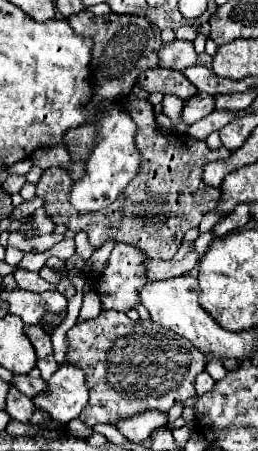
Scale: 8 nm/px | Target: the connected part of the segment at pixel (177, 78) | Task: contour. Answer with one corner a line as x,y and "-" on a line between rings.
149,68
141,72
141,78
137,78
137,86
147,94
153,94
153,92
175,94
183,100
191,98
197,92
197,88
181,72
161,70
161,68

